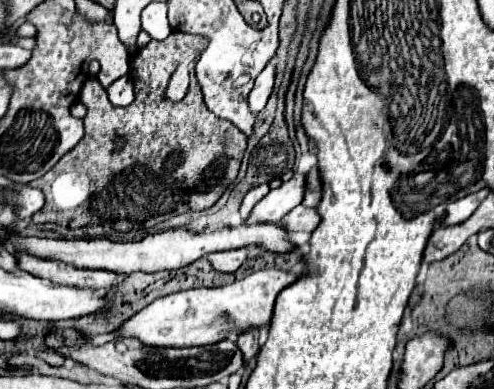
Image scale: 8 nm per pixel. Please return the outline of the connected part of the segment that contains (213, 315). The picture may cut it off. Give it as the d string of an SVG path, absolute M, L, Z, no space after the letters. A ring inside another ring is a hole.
M263 269L239 279L235 283L227 283L221 287L199 287L187 289L179 293L171 293L167 297L155 299L135 317L131 317L121 327L123 337L137 337L141 343L151 347L195 347L195 345L211 345L233 335L239 335L247 329L269 327L275 297L283 287L289 287L299 275L281 271L281 269Z

